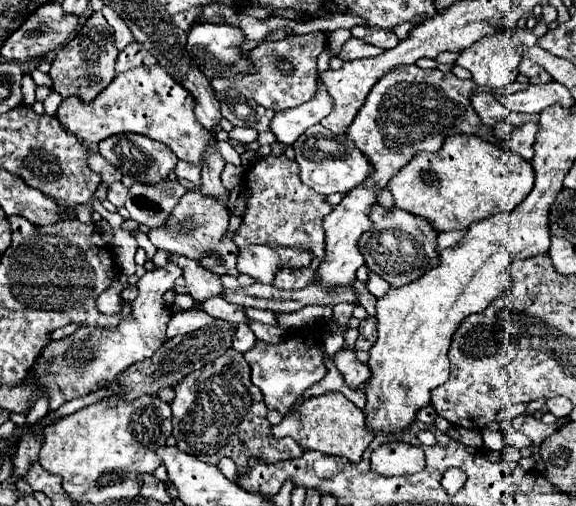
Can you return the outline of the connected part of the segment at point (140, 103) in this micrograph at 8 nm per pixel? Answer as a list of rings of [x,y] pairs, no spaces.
[[[135,67],[117,77],[93,99],[83,101],[79,95],[71,95],[61,101],[57,109],[61,125],[85,143],[99,143],[117,133],[141,133],[153,141],[165,143],[181,161],[203,167],[205,151],[215,141],[195,117],[195,97],[175,83],[171,75],[161,67]]]

